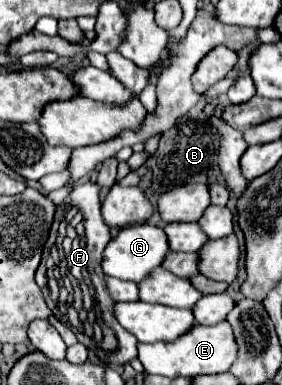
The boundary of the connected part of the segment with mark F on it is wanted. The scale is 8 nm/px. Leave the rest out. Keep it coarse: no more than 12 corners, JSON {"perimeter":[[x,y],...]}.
{"perimeter":[[101,186],[55,208],[37,284],[105,368],[137,358],[113,316]]}

